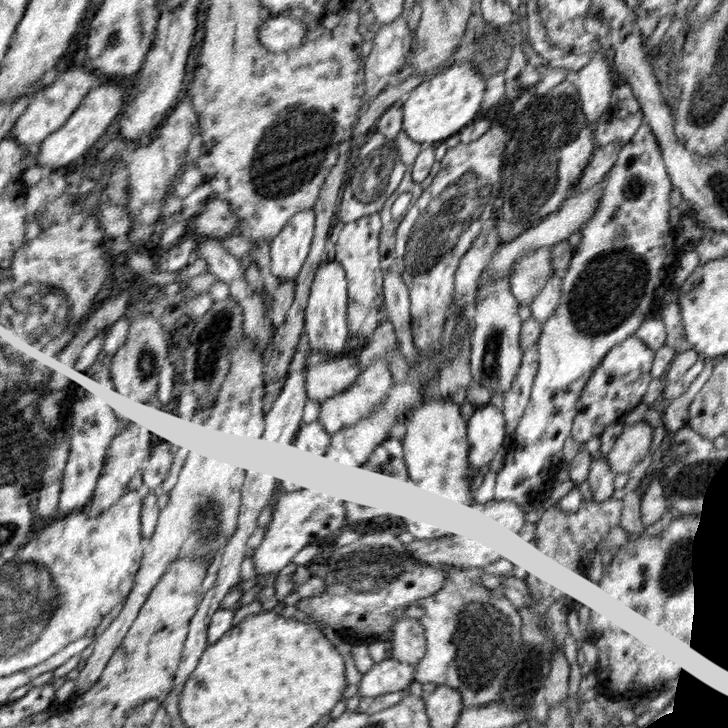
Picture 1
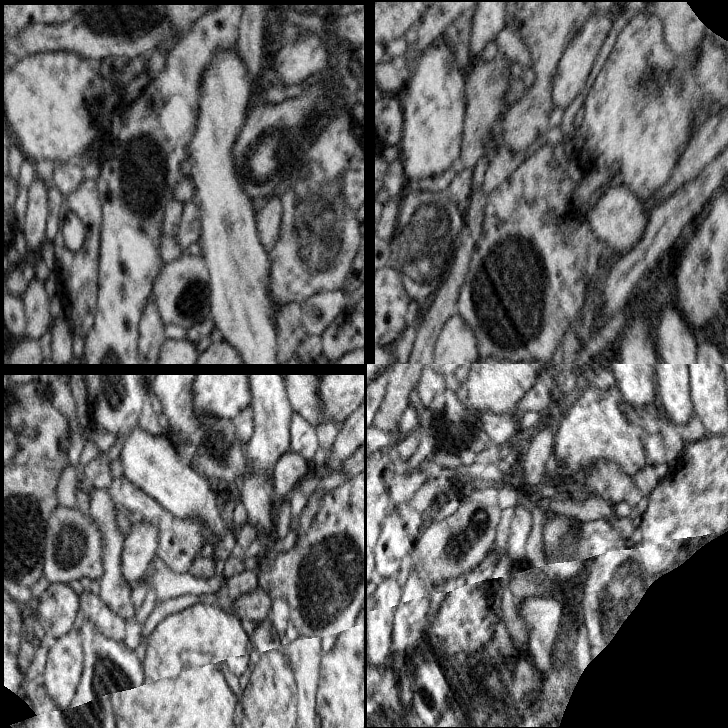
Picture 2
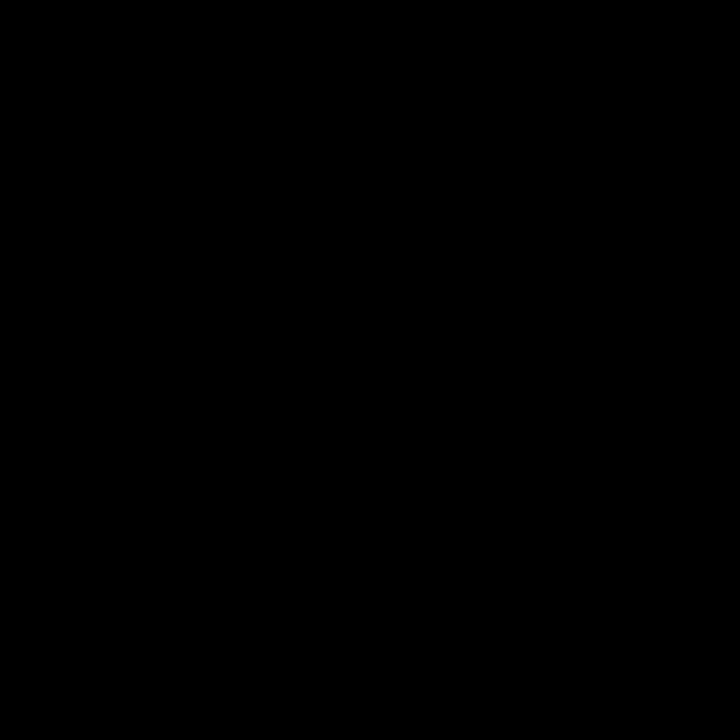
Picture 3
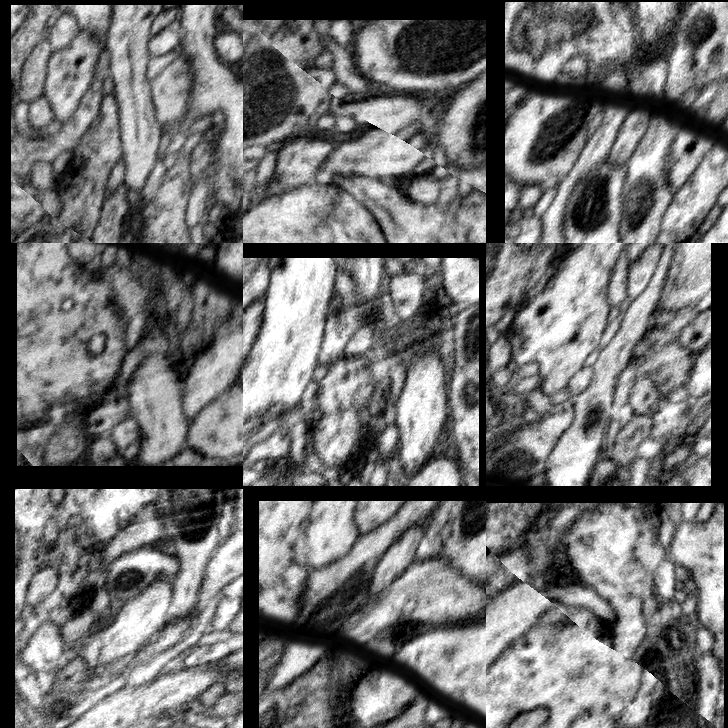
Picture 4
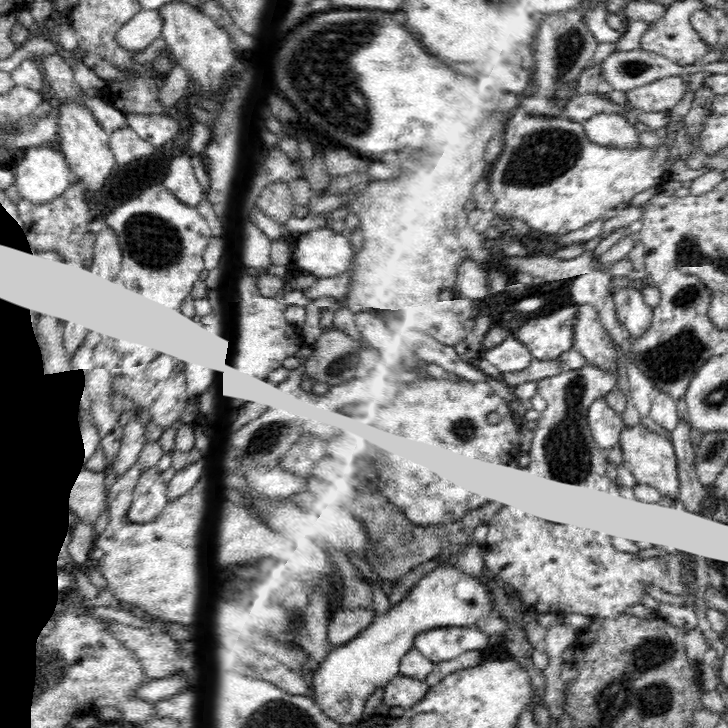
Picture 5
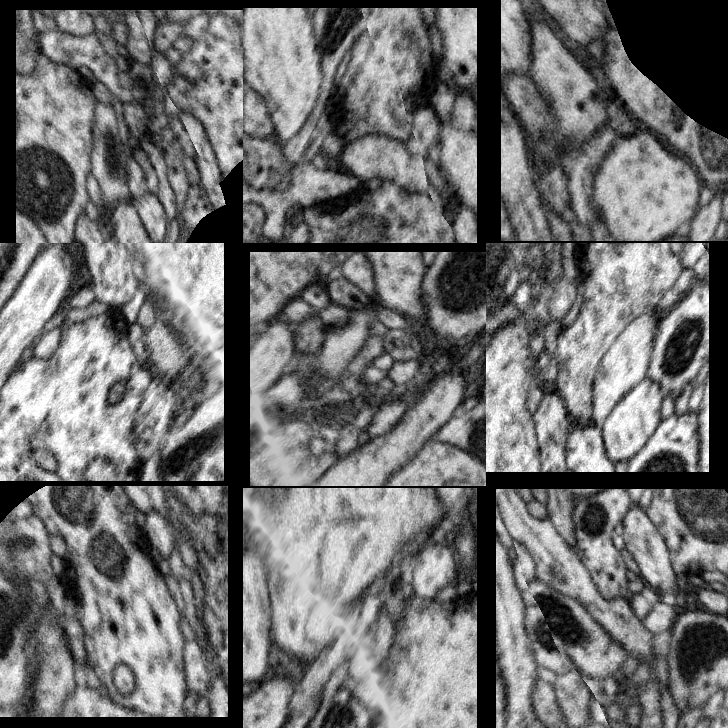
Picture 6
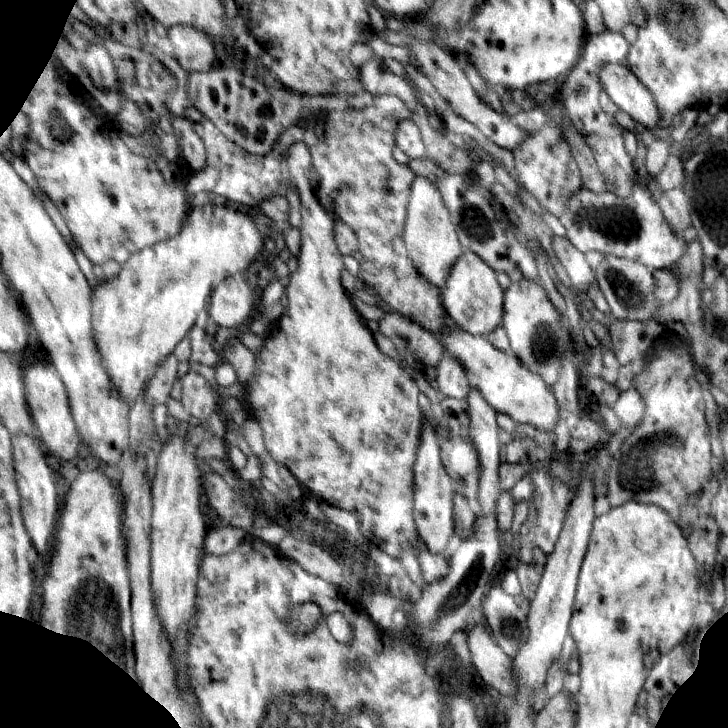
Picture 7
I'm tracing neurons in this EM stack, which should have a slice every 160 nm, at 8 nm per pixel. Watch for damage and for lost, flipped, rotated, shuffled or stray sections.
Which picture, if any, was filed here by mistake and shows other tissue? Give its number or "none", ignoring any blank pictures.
5

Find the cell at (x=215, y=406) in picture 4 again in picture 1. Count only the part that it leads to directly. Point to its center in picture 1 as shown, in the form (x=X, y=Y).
(x=437, y=455)

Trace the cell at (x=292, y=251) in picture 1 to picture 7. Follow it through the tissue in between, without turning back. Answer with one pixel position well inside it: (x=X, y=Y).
(x=229, y=302)

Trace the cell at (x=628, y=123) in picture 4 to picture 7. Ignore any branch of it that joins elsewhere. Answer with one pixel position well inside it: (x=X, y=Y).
(x=547, y=168)

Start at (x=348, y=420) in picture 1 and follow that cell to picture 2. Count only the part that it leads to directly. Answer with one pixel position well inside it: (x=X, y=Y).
(x=303, y=437)

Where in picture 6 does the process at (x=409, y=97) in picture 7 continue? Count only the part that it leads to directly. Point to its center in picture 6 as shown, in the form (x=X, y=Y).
(x=373, y=158)

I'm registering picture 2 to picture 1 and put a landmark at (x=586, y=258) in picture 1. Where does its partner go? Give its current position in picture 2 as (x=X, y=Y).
(x=181, y=161)

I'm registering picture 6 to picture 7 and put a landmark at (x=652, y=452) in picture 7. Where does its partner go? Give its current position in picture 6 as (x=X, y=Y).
(x=33, y=169)

